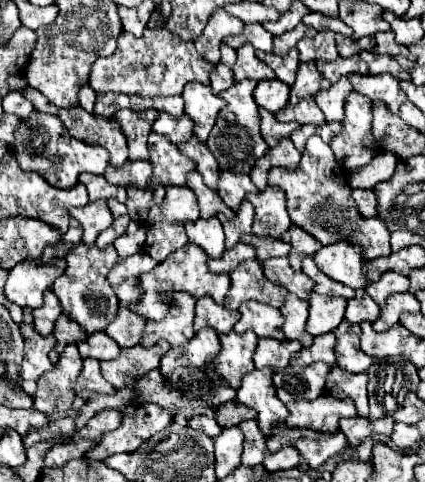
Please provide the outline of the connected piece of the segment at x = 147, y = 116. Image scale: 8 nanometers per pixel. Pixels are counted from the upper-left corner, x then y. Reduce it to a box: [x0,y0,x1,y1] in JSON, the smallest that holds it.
[113,110,159,160]

